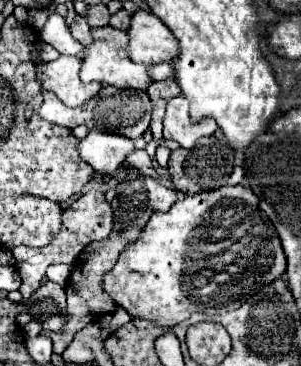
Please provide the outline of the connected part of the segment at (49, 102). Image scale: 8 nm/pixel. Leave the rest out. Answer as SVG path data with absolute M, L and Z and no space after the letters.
M39 81L39 85L41 85L41 95L43 95L43 105L39 109L39 115L45 121L51 121L55 125L63 125L67 129L73 129L77 125L87 125L89 129L97 129L97 131L103 131L103 133L115 133L115 135L123 135L123 137L129 137L129 139L141 137L147 131L147 127L149 127L153 103L149 101L149 97L147 97L145 91L103 87L97 93L97 97L93 97L87 105L71 109L71 107L65 107L53 93L49 93L43 87L41 81Z

